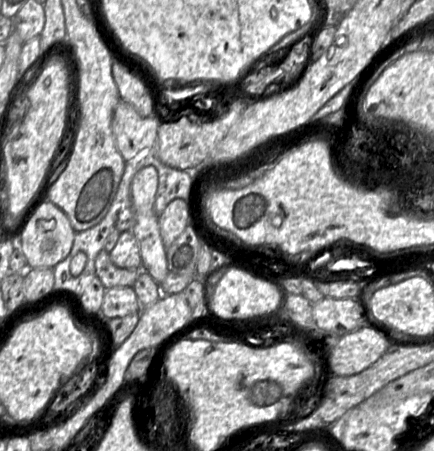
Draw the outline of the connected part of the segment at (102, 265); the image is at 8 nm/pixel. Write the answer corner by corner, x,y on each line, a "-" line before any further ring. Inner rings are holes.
101,250
95,259
96,276
103,286
108,289
112,287
133,287
140,271
144,269
123,269
117,267
111,260
109,253

